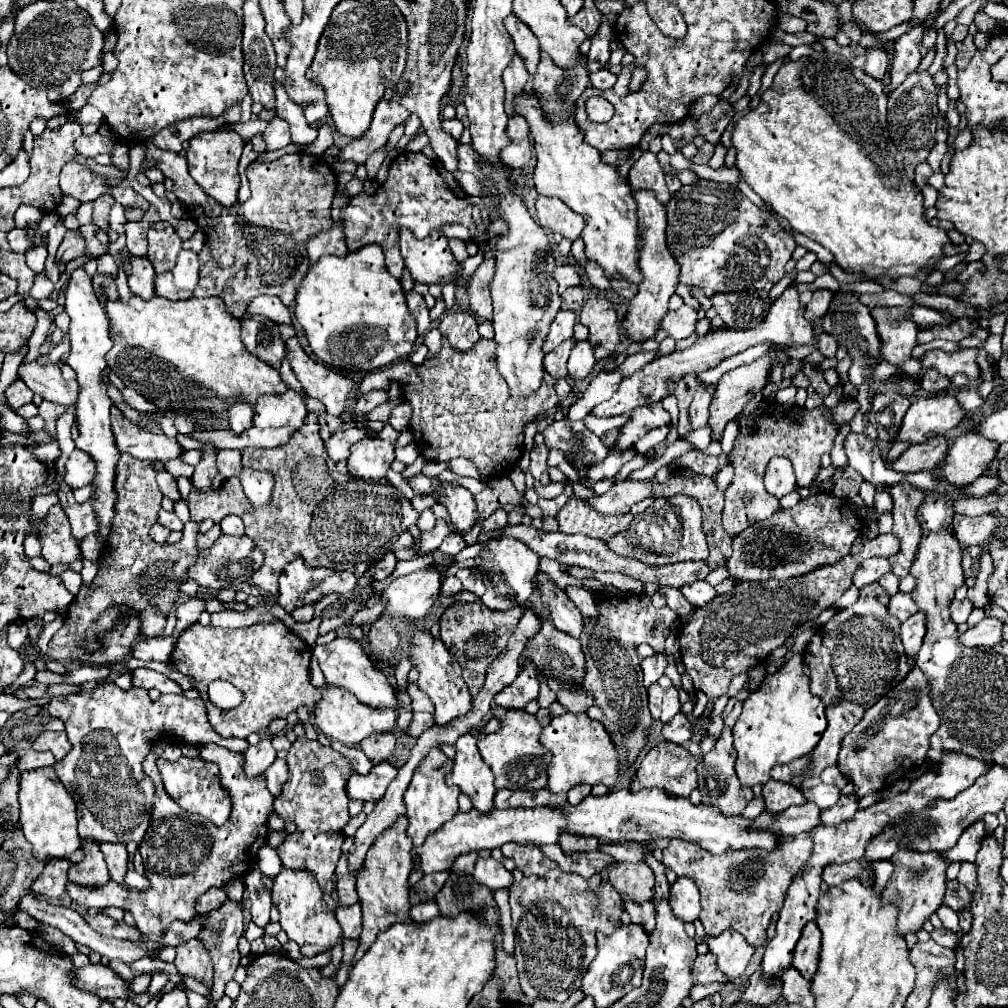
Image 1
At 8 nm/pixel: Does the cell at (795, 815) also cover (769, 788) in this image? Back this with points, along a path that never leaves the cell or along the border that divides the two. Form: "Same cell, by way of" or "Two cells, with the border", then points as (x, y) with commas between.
Two cells, with the border (766, 809), (773, 813), (780, 813), (784, 810), (787, 810), (790, 806), (804, 806), (804, 804), (807, 801)

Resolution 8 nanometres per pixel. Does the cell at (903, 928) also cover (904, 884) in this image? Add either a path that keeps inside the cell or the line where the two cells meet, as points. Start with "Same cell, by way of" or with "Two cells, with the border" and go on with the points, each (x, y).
Same cell, by way of (904, 906)

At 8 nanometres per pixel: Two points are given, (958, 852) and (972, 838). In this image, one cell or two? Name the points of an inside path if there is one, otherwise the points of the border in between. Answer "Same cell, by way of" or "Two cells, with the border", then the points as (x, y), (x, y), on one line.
Same cell, by way of (966, 847)

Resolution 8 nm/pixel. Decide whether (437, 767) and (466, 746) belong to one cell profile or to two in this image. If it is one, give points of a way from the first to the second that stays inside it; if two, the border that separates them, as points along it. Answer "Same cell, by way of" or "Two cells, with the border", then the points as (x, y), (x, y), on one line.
Two cells, with the border (453, 761), (453, 767), (451, 767), (451, 771), (447, 773), (445, 781), (449, 787), (457, 787), (457, 789), (459, 789), (461, 793)

